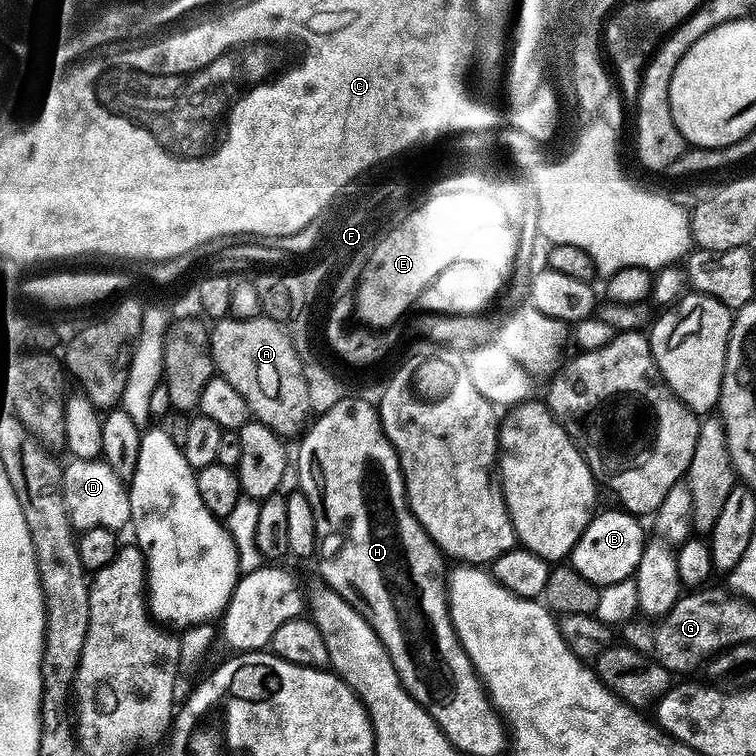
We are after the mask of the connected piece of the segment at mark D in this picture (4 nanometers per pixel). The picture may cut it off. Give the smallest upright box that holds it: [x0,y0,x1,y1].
[62,458,131,530]

